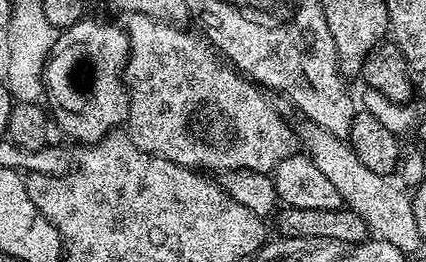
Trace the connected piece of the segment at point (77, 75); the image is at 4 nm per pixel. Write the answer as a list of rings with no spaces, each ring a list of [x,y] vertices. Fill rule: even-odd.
[[[82,19],[74,23],[69,29],[62,29],[53,49],[49,53],[49,60],[45,65],[45,96],[47,98],[47,109],[55,122],[56,128],[62,134],[64,132],[73,141],[81,141],[82,146],[94,145],[96,141],[102,141],[107,134],[120,130],[129,119],[129,94],[125,92],[125,64],[129,58],[129,36],[125,34],[120,24],[112,25],[109,21],[89,21]]]

